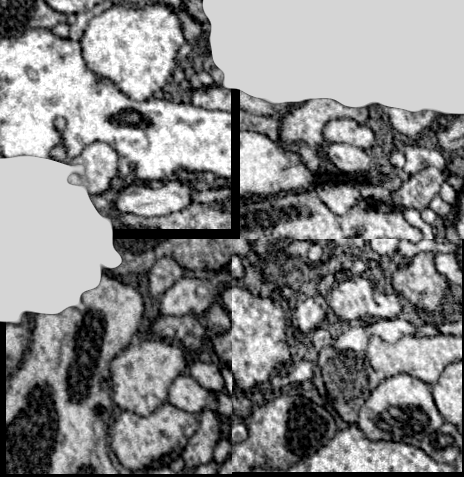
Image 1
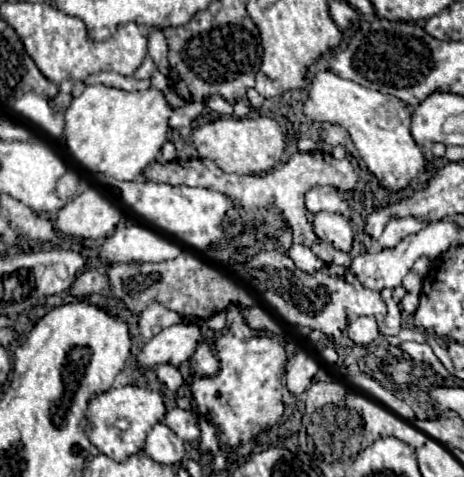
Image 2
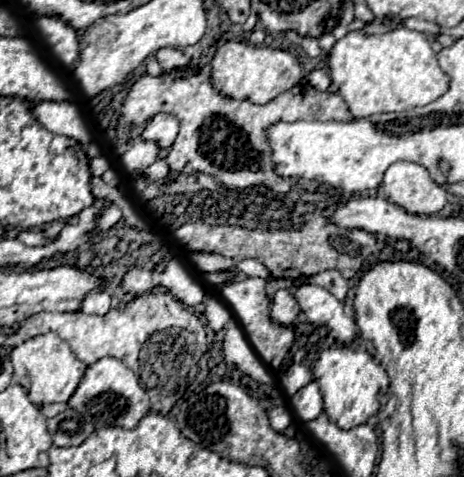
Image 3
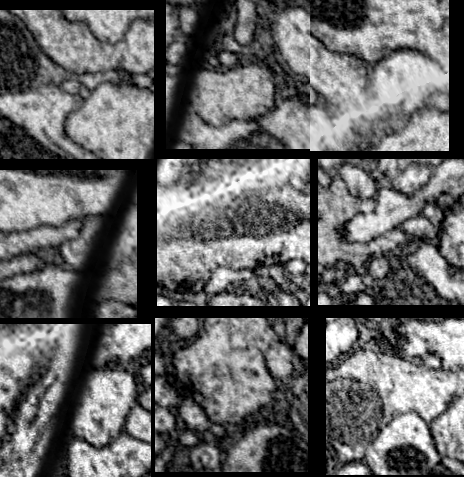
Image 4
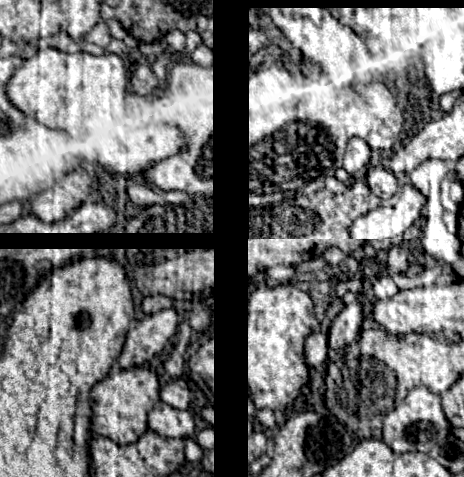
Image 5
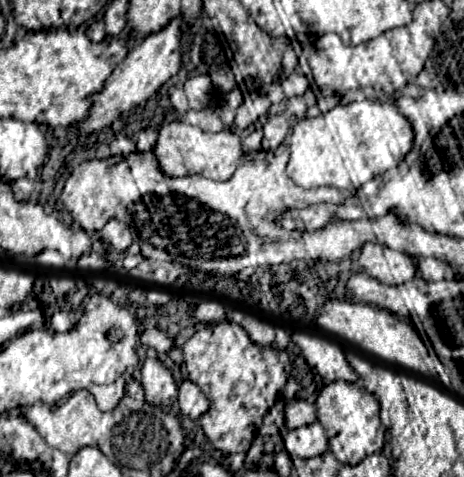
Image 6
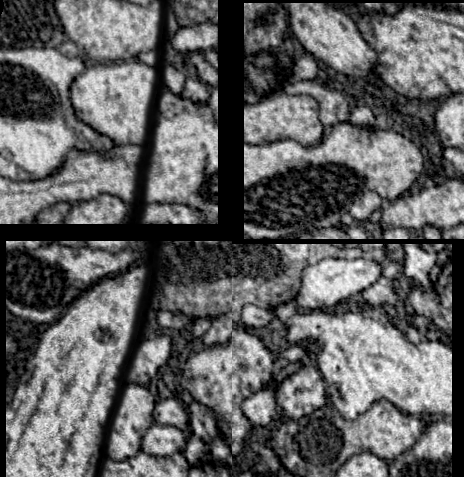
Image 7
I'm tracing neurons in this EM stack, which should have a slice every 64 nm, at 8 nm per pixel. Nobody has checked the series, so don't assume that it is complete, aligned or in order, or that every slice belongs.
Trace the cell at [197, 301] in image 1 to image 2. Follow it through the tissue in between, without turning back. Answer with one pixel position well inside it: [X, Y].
[175, 344]

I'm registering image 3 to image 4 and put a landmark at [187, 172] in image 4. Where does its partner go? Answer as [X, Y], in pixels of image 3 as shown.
[274, 156]

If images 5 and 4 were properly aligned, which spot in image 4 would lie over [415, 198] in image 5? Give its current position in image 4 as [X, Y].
[397, 205]

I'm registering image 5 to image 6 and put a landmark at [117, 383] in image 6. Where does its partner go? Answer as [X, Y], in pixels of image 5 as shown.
[383, 332]

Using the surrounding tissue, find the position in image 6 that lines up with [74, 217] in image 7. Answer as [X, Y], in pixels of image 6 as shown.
[409, 268]

